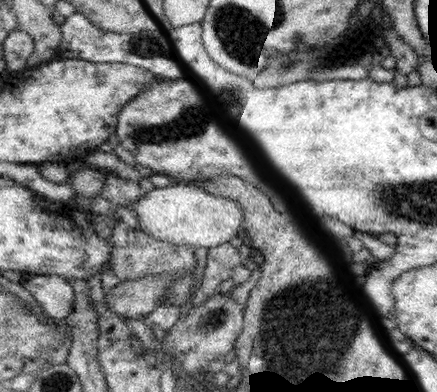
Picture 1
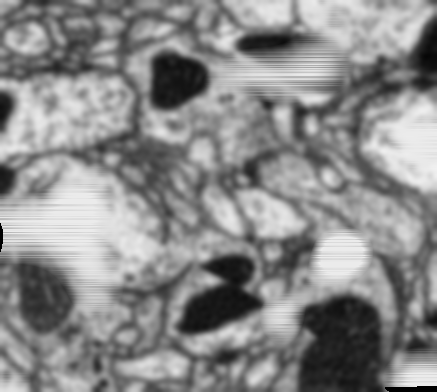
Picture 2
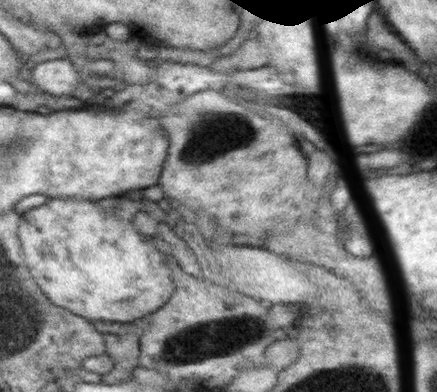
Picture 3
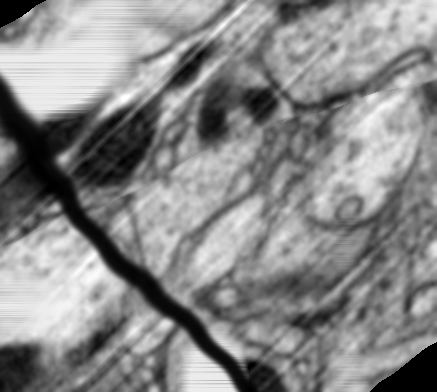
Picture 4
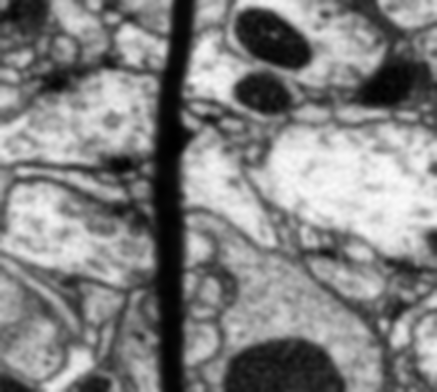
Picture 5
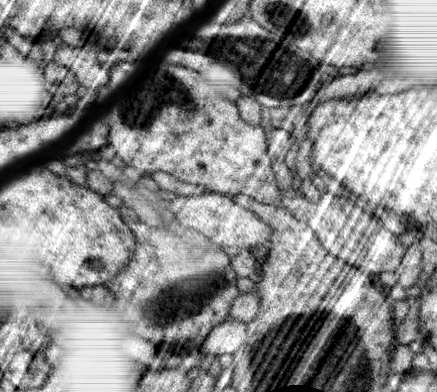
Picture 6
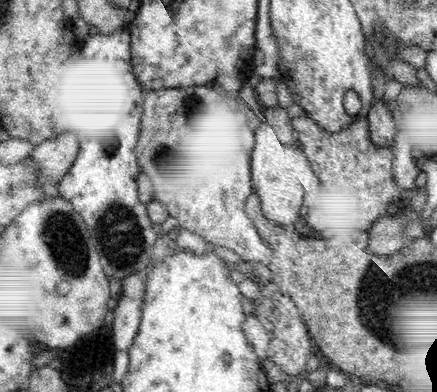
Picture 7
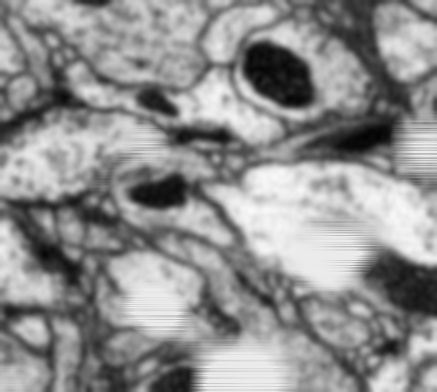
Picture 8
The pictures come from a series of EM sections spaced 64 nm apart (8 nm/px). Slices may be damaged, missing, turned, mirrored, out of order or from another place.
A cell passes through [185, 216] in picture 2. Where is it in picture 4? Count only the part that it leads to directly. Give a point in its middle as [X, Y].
[281, 177]

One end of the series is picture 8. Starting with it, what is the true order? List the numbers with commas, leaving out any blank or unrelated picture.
8, 1, 5, 7, 4, 6, 3, 2

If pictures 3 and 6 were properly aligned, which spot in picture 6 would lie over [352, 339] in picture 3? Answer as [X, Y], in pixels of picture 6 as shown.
[318, 283]

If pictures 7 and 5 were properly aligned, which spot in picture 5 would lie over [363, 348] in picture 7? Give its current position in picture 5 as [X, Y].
[348, 351]

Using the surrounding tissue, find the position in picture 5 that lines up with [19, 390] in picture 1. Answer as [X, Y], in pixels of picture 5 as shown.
[52, 390]

